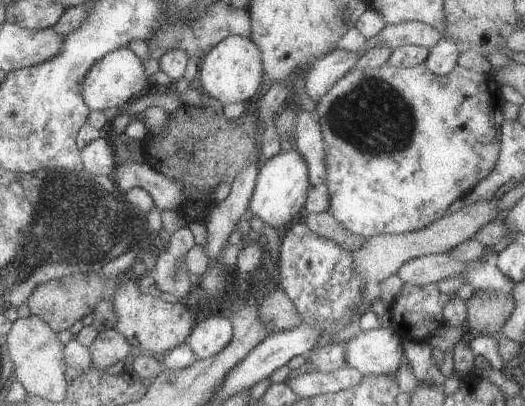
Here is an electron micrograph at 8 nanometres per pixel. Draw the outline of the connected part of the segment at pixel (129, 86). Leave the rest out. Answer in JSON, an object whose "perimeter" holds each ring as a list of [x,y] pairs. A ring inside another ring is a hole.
{"perimeter":[[[117,48],[105,54],[95,62],[87,72],[81,84],[81,98],[89,111],[103,111],[109,108],[119,108],[127,100],[133,98],[146,86],[147,75],[140,61],[129,48]]]}

